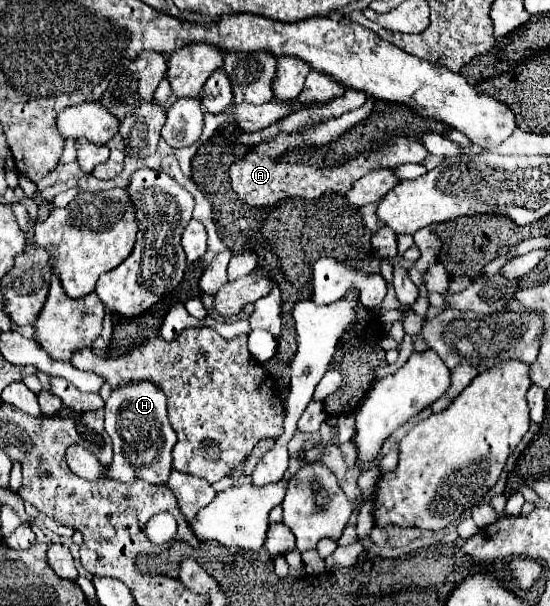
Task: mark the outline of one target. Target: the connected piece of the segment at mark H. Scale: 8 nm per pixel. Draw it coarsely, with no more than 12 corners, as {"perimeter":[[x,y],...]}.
{"perimeter":[[151,380],[119,384],[105,402],[113,462],[81,445],[69,468],[165,484],[177,442],[167,396]]}

